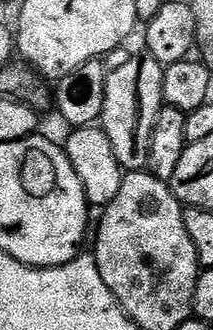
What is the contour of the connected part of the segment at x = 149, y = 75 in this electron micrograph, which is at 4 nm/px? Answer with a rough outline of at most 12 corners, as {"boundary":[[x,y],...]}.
{"boundary":[[141,52],[106,80],[99,125],[125,172],[147,167],[166,105],[160,62]]}

